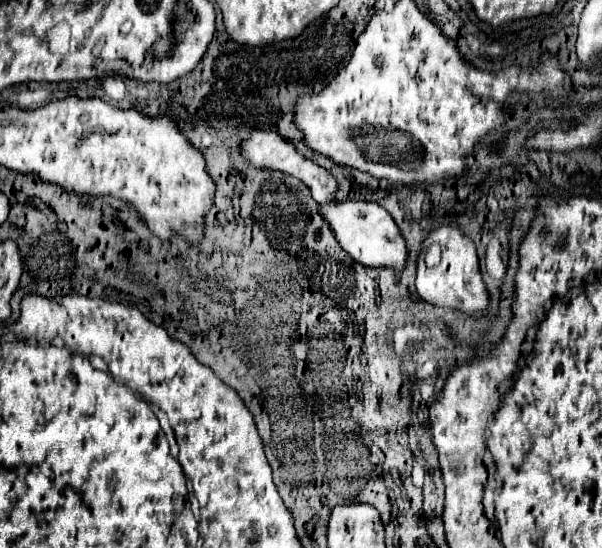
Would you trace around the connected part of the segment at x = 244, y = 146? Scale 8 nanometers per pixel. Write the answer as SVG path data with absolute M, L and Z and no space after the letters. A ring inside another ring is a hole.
M252 129L252 131L248 133L248 137L240 141L240 155L242 155L242 159L246 161L248 167L274 169L274 171L282 171L282 173L286 173L286 175L292 175L292 177L300 179L300 181L310 189L314 201L318 201L318 203L322 203L322 201L326 201L326 199L330 199L330 197L336 195L338 185L336 185L334 177L332 177L324 167L320 167L320 165L312 163L310 159L302 157L302 155L294 149L294 145L292 145L290 141L282 139L276 131L270 131L270 129Z

